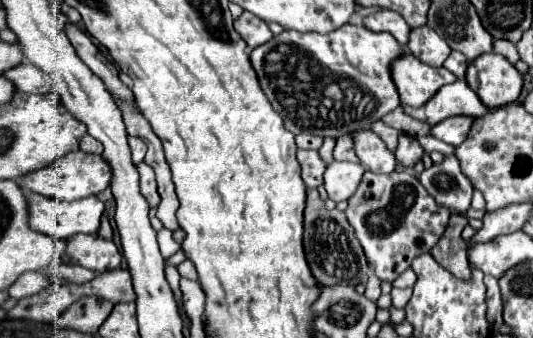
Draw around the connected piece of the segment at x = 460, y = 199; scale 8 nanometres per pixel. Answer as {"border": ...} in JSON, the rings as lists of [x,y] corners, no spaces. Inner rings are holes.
{"border":[[[456,154],[444,156],[440,164],[432,164],[420,174],[422,186],[442,206],[450,206],[452,212],[466,212],[472,200],[470,180],[462,174]]]}

